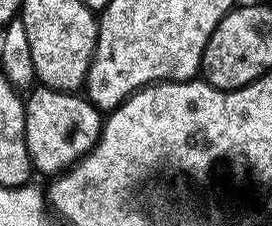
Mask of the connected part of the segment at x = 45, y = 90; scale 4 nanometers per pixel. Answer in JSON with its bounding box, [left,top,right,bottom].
[24,85,102,177]

